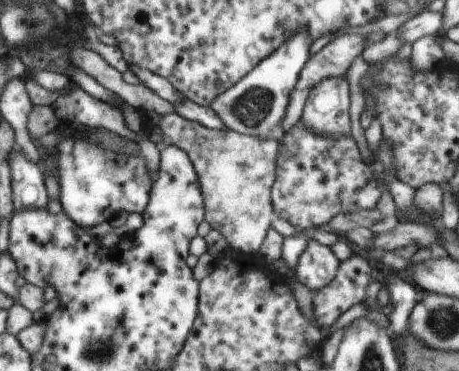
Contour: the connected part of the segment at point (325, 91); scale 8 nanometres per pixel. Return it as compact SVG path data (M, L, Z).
M328 77L310 89L301 121L314 133L350 135L348 79Z

